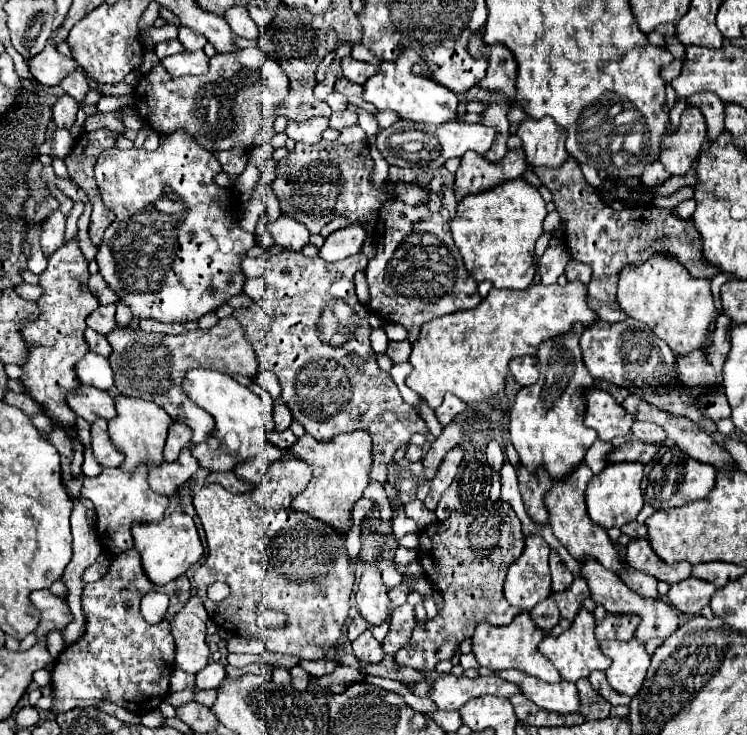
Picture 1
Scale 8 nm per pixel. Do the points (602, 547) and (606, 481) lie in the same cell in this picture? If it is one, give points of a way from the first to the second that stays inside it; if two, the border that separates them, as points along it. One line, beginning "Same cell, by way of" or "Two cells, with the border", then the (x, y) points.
Two cells, with the border (593, 474), (586, 487), (586, 507), (590, 519), (596, 525), (601, 525), (607, 530)

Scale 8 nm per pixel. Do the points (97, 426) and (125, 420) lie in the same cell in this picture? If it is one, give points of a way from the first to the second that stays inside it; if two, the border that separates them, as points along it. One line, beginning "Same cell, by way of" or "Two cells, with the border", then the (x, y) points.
Two cells, with the border (107, 420), (108, 433), (112, 443), (124, 453), (124, 460), (120, 463), (119, 467)

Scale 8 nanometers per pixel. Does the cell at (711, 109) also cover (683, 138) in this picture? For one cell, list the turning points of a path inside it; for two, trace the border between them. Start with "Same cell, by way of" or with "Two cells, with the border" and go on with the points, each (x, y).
Two cells, with the border (687, 106), (697, 107), (702, 112), (707, 129), (707, 143)

